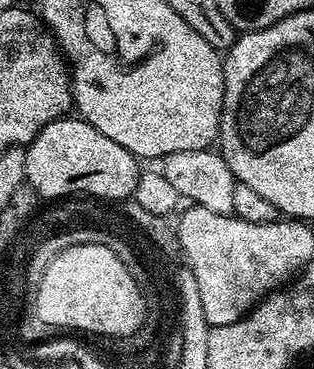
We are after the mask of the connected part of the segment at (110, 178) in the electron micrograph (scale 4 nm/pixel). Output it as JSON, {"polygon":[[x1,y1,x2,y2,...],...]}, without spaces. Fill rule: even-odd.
{"polygon":[[62,118,43,126,43,130,39,130,36,138,25,148,25,157,27,158,25,171,27,183,37,191,38,197,45,199,46,196,49,202,57,202,62,198,79,194,75,192,85,192,86,197,92,197,96,193,109,194,116,201,128,201,143,171,137,157,123,150,119,142,111,142,107,134,99,134,95,126,80,118]]}

